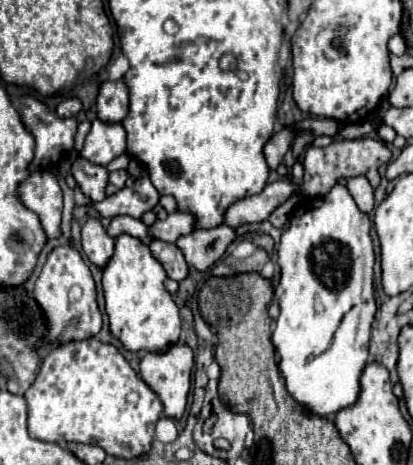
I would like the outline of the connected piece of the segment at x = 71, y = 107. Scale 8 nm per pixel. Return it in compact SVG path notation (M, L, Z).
M69 98L69 100L65 100L65 102L61 102L61 104L57 106L57 116L59 116L59 118L71 118L71 116L75 116L79 110L81 110L79 98Z

